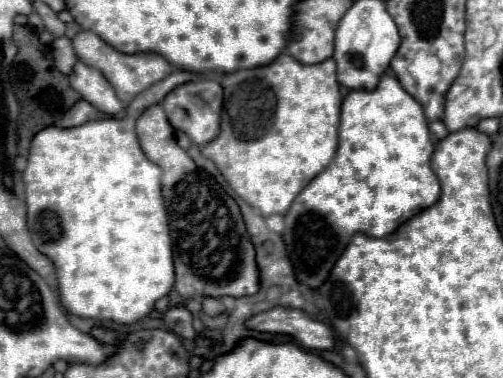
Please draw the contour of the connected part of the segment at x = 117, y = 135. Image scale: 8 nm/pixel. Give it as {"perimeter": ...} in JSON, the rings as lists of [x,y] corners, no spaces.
{"perimeter":[[[176,69],[164,81],[140,93],[126,107],[128,115],[122,119],[104,117],[70,129],[50,125],[34,135],[28,167],[22,173],[28,203],[28,229],[40,253],[56,265],[60,301],[68,313],[132,325],[146,317],[160,297],[170,293],[174,285],[174,265],[168,215],[160,187],[162,169],[144,157],[134,123],[148,105],[162,101],[172,89],[198,77],[198,73]]]}

